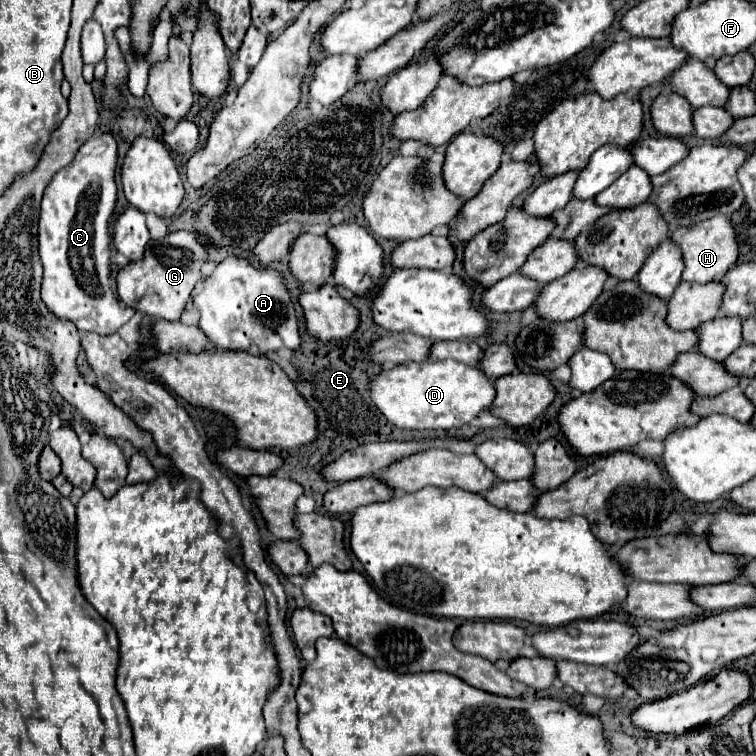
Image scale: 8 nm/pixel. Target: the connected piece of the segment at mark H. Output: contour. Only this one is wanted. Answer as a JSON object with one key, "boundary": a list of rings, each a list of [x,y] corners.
{"boundary":[[[715,216],[697,224],[691,224],[689,228],[681,228],[671,234],[671,238],[681,246],[683,258],[685,258],[685,272],[683,280],[707,284],[711,280],[721,280],[737,262],[739,246],[735,240],[735,228],[729,216]]]}

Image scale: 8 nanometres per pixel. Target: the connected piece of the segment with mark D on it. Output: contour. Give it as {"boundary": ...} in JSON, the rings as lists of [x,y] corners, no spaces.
{"boundary":[[[425,360],[425,362],[409,362],[409,364],[399,364],[395,368],[389,368],[385,372],[381,372],[381,376],[377,376],[377,380],[373,380],[373,404],[377,404],[377,408],[399,428],[407,428],[407,430],[457,430],[457,428],[463,428],[467,426],[471,420],[475,420],[481,412],[487,412],[491,406],[493,406],[493,400],[495,400],[495,384],[483,374],[481,368],[471,368],[471,366],[465,366],[461,362],[455,362],[455,360]]]}

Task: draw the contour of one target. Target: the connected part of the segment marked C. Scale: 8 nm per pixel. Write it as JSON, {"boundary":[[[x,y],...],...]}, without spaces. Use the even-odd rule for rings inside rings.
{"boundary":[[[103,132],[93,136],[81,146],[73,164],[63,168],[53,176],[49,188],[45,188],[41,202],[41,218],[39,218],[39,256],[43,264],[43,284],[41,284],[41,300],[47,310],[57,318],[65,318],[77,326],[77,330],[95,332],[101,336],[115,334],[129,318],[135,314],[129,306],[119,306],[119,300],[111,286],[111,232],[109,222],[117,202],[117,142],[113,134]]]}

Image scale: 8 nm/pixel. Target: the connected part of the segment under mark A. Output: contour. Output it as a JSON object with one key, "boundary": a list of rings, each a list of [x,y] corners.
{"boundary":[[[229,256],[205,280],[205,288],[193,296],[193,304],[201,310],[199,328],[209,336],[209,340],[213,340],[215,348],[219,348],[219,350],[249,350],[249,346],[255,344],[263,352],[275,352],[279,348],[297,350],[301,346],[297,310],[295,310],[293,298],[291,298],[279,270],[253,266],[247,258]]]}

